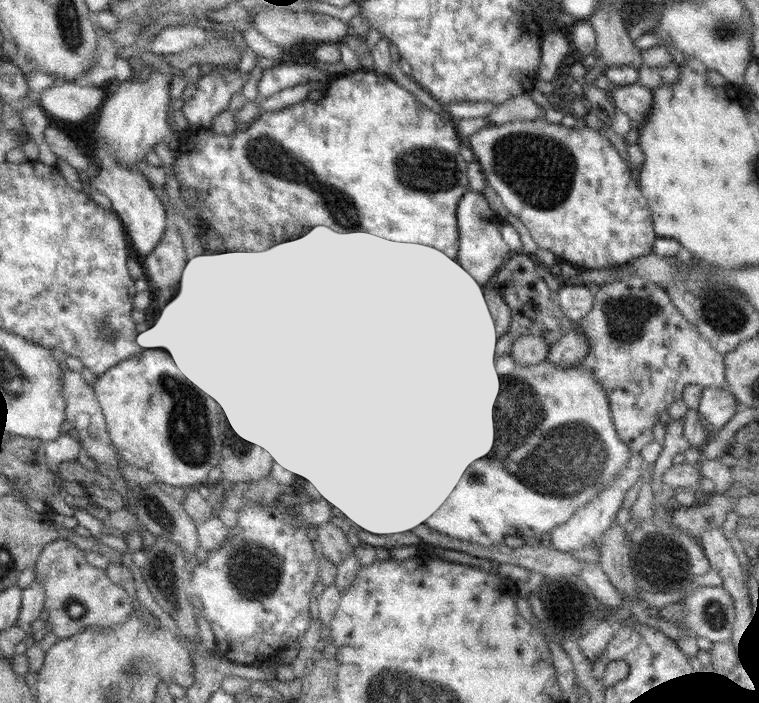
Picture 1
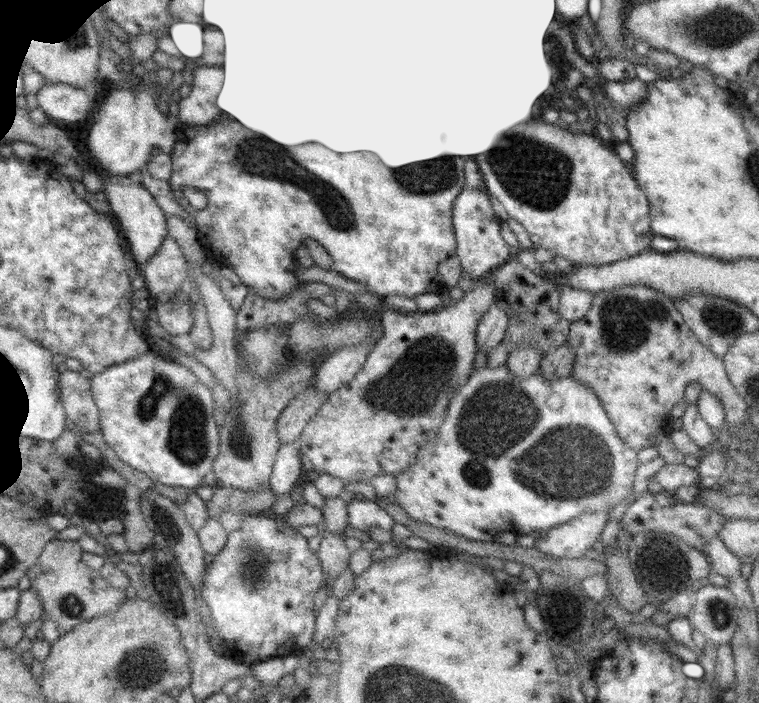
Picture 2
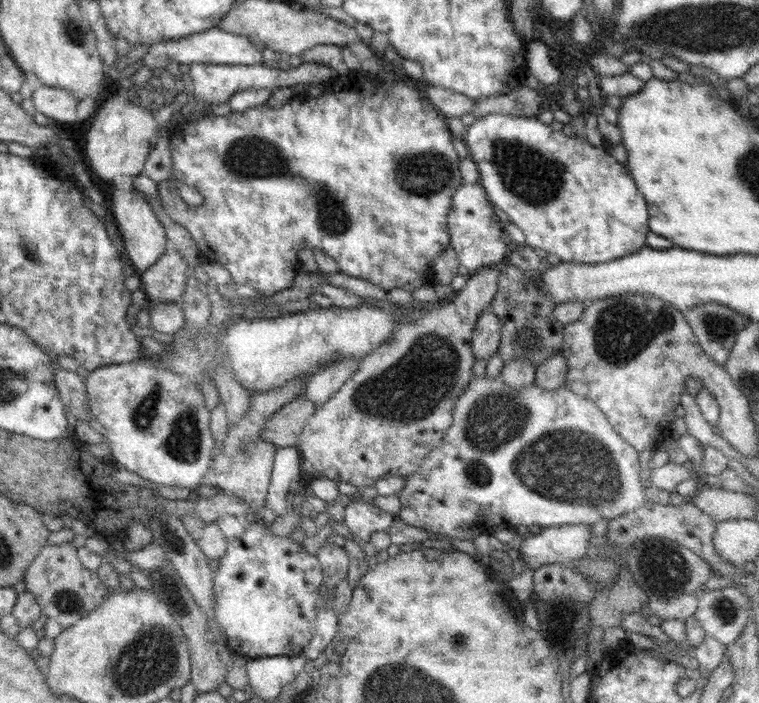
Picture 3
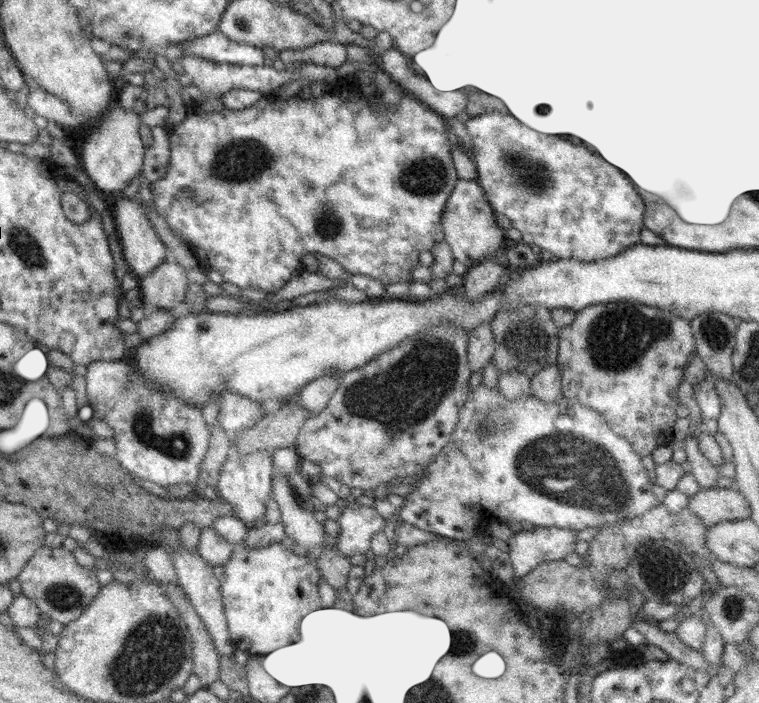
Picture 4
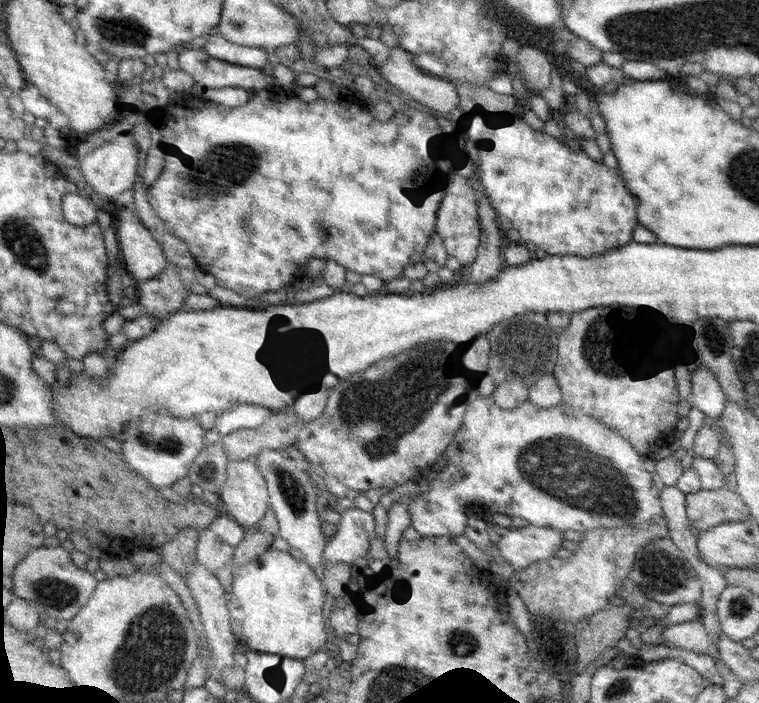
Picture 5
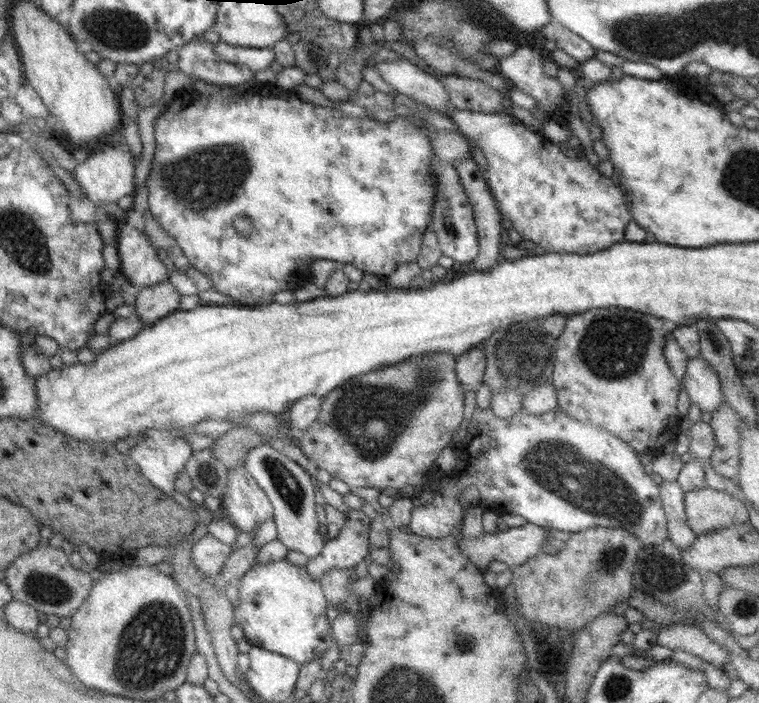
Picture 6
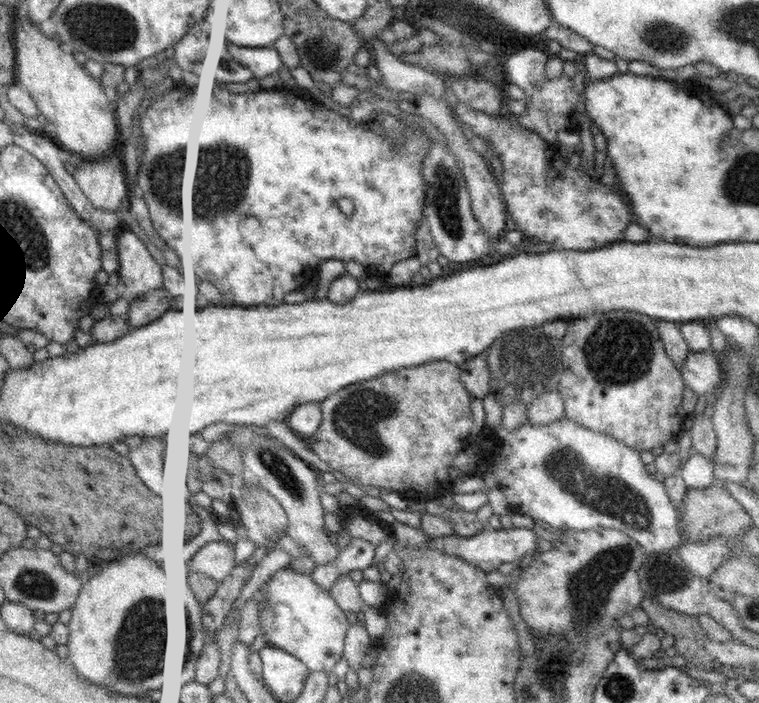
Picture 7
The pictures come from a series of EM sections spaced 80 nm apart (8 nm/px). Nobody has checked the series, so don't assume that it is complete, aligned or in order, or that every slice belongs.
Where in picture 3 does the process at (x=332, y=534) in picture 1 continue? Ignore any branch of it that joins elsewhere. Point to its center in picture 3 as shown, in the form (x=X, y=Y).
(x=334, y=561)

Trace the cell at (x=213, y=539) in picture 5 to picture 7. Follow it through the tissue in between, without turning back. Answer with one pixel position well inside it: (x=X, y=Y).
(x=215, y=560)

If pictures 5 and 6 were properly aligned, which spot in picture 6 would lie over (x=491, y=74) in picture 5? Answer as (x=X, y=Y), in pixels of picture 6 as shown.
(x=491, y=74)

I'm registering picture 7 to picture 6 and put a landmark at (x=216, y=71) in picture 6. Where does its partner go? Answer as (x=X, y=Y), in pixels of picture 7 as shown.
(x=221, y=72)

